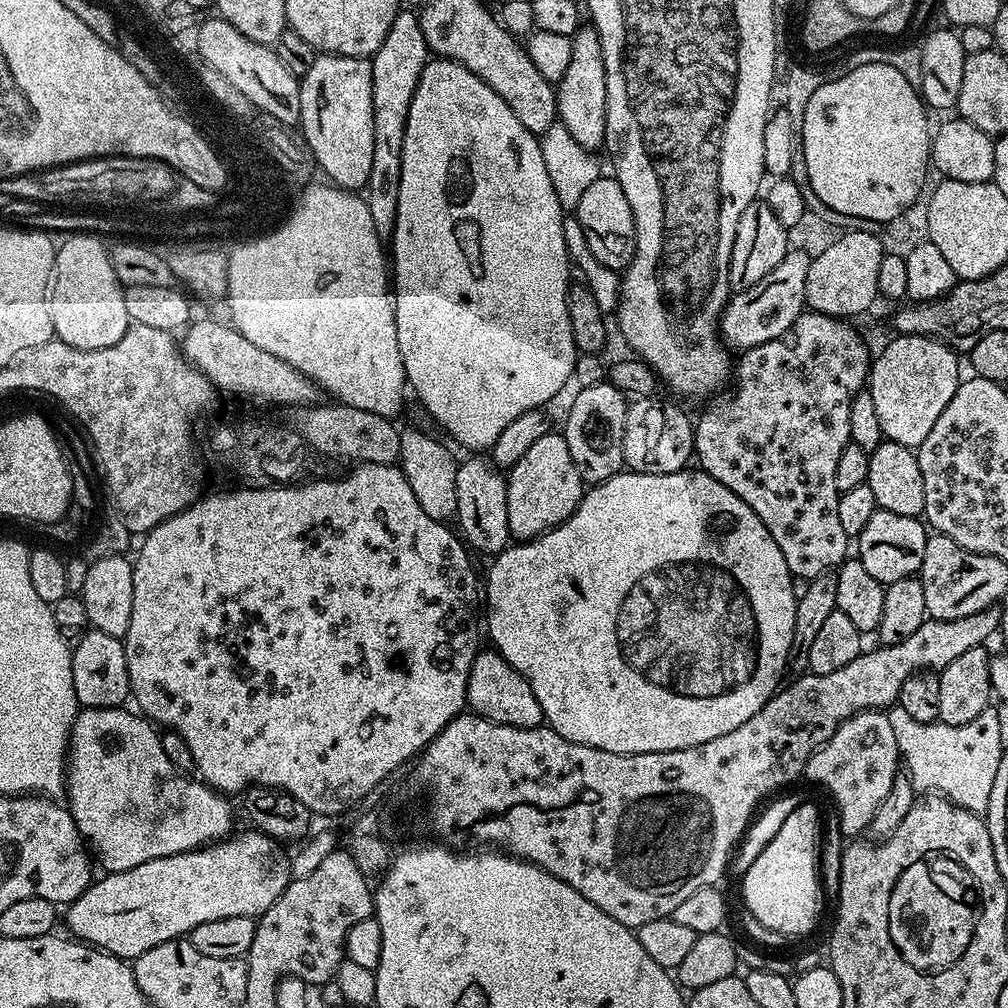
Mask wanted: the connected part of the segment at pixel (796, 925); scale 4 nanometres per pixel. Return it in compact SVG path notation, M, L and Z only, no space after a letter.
M800 804L768 840L768 845L744 872L744 908L758 922L778 930L781 938L804 936L820 916L820 880L816 877L816 835L820 812L812 804Z

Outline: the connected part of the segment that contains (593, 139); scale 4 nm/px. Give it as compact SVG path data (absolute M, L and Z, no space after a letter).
M581 26L571 39L573 58L556 88L556 111L559 123L570 130L574 142L587 152L595 153L596 148L605 147L606 138L606 62L602 42L591 26Z

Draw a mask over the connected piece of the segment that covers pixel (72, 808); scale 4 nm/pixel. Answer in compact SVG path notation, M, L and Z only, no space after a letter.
M80 708L68 740L66 807L87 847L101 856L105 873L125 872L154 858L192 852L234 832L232 804L228 801L231 799L203 780L178 771L174 762L166 758L166 750L162 750L161 733L143 715L126 709Z

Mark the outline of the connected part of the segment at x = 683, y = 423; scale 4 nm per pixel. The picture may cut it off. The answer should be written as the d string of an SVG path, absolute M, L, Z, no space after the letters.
M636 398L626 413L624 462L633 472L642 474L674 474L689 467L696 447L693 417L688 417L676 404L657 398Z

